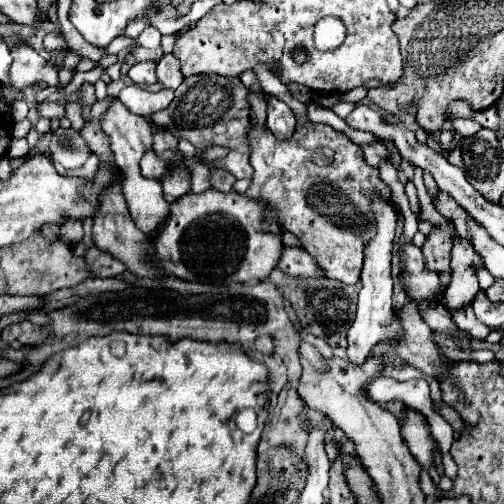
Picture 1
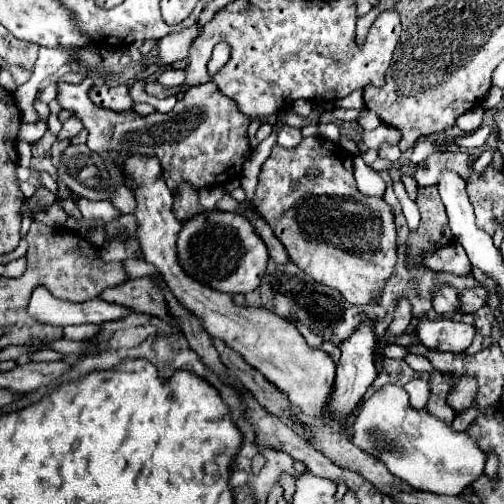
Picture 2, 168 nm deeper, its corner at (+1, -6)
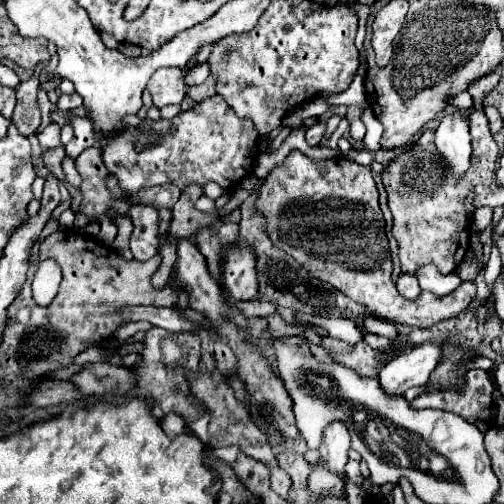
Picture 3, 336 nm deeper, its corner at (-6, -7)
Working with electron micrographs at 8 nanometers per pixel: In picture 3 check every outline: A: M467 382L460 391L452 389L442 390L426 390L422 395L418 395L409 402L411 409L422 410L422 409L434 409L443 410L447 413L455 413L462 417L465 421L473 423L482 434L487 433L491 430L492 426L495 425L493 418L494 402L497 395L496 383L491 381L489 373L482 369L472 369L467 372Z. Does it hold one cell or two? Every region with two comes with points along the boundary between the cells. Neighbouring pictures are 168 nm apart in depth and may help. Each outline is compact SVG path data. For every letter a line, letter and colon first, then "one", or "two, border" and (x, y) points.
A: one

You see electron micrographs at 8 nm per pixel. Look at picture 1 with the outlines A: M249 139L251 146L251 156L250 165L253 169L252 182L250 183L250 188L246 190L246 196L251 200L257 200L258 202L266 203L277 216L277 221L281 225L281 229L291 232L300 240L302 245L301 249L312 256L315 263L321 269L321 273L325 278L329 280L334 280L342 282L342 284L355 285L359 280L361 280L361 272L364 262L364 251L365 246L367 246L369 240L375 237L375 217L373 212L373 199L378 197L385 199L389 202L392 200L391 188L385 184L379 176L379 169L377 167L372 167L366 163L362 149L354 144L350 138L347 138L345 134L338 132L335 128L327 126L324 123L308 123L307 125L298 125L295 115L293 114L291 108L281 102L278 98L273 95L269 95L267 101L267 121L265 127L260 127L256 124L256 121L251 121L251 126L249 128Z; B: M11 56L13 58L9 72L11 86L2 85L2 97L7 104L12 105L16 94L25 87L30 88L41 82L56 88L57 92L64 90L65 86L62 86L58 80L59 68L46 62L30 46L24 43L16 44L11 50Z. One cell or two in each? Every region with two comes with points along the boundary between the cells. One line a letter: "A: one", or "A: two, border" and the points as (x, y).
A: two, border (297, 124), (290, 137), (282, 140), (277, 139), (265, 126)
B: one

